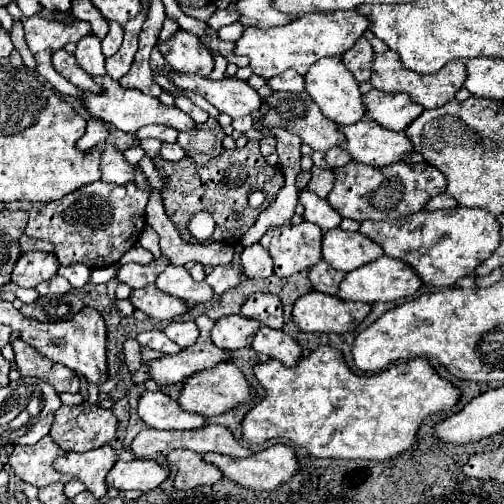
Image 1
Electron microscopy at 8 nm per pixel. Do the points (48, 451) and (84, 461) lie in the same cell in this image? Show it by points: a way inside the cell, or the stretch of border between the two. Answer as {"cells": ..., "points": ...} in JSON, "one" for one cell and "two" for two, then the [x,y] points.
{"cells":"two","points":[[65,452],[63,456],[60,456],[53,463],[53,467],[55,467],[55,469],[58,472],[61,472],[65,475],[70,475],[75,479]]}

